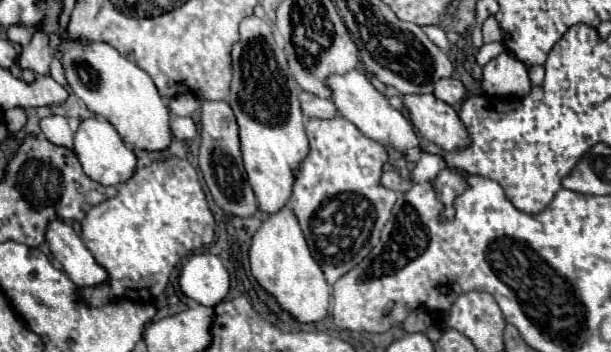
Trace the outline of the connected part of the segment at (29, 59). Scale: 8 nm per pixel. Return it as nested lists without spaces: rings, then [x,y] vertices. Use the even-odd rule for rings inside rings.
[[[35,30],[31,42],[23,48],[21,56],[19,56],[19,64],[21,68],[29,68],[35,74],[49,74],[49,64],[53,60],[53,52],[49,48],[49,38],[45,36],[45,32]]]

